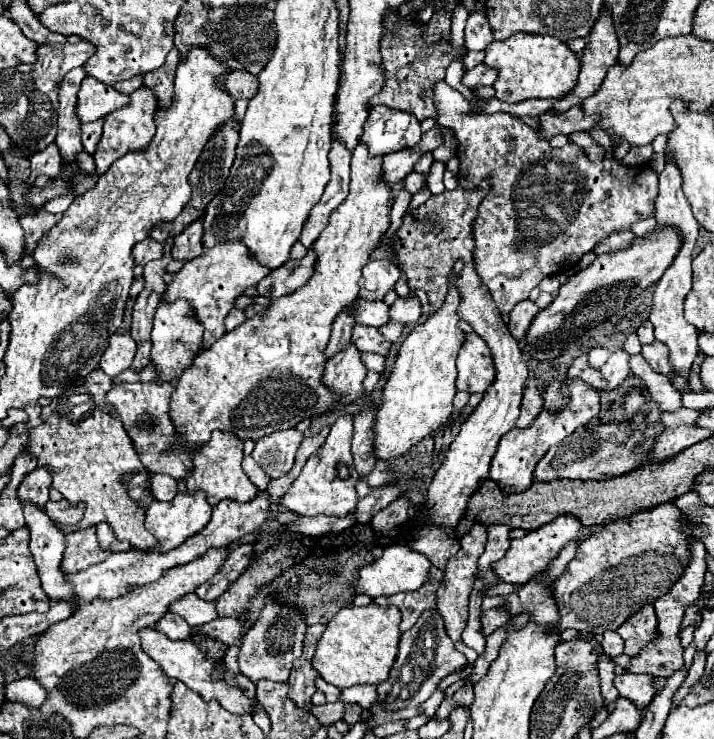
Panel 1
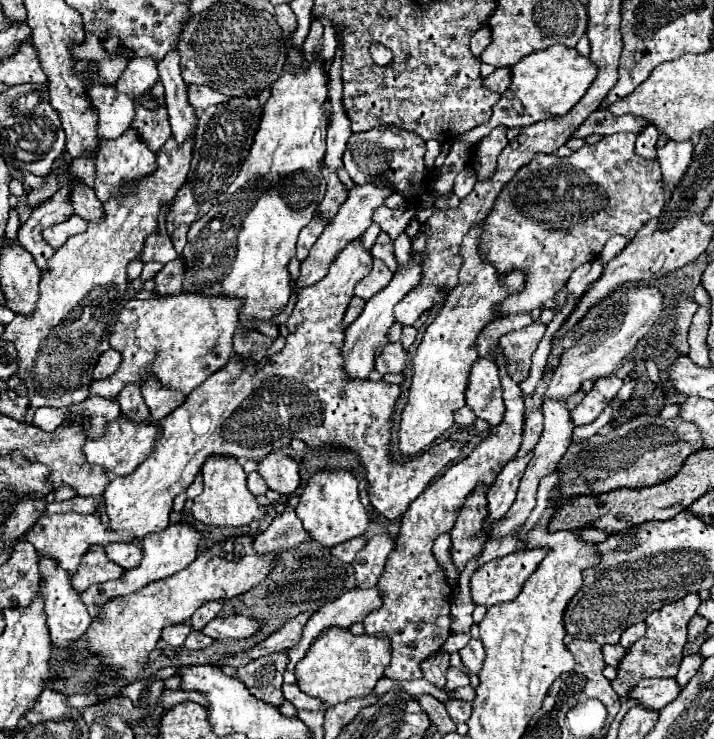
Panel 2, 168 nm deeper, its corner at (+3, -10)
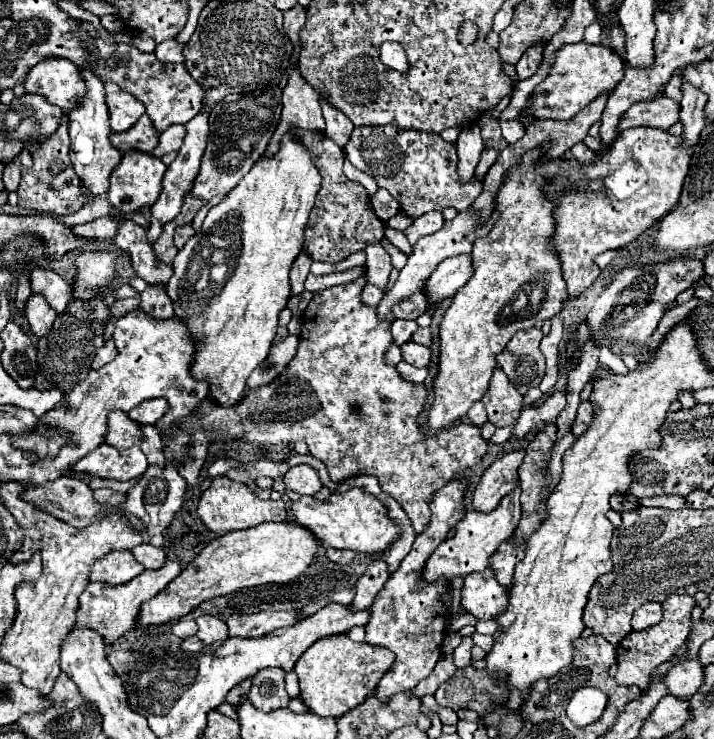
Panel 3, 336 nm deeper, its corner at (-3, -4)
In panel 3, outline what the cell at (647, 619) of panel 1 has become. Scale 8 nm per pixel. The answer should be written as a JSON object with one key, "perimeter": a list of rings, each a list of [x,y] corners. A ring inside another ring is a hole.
{"perimeter":[[[648,602],[648,604],[640,606],[638,610],[634,610],[632,630],[646,630],[646,628],[654,626],[656,622],[660,622],[660,618],[662,618],[662,604]]]}

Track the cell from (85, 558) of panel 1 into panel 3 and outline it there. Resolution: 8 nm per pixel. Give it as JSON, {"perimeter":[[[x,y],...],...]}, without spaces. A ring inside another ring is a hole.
{"perimeter":[[[118,550],[118,552],[110,552],[92,566],[90,580],[118,586],[130,582],[144,570],[146,568],[132,556],[130,550]]]}

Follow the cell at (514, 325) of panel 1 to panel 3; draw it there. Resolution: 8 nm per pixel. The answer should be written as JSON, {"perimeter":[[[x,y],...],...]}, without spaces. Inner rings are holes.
{"perimeter":[[[538,328],[520,330],[508,342],[506,350],[498,354],[498,366],[506,372],[510,384],[526,396],[530,388],[536,388],[546,374],[544,354],[540,352],[542,332]]]}

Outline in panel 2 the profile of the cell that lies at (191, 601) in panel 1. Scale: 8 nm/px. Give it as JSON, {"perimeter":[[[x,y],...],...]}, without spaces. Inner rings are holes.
{"perimeter":[[[228,616],[228,618],[214,618],[202,628],[202,632],[214,640],[224,640],[224,638],[246,638],[254,634],[258,628],[260,624],[246,616]]]}

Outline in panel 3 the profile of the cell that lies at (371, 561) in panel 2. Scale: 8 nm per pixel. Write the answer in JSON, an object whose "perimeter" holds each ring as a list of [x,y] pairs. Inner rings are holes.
{"perimeter":[[[374,560],[364,576],[356,582],[356,596],[354,602],[350,604],[352,612],[358,610],[368,610],[376,598],[376,594],[382,590],[382,586],[388,580],[388,566],[384,560]]]}

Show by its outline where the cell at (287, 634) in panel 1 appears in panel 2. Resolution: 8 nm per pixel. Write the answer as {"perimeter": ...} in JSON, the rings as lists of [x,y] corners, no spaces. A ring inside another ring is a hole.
{"perimeter":[[[286,650],[272,652],[268,656],[256,658],[240,668],[236,668],[238,678],[246,684],[246,688],[262,702],[280,706],[284,702],[282,696],[282,676],[288,666],[288,656],[284,656]]]}

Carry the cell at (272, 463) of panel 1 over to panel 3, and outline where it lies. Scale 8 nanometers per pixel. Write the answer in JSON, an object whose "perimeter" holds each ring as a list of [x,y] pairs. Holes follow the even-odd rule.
{"perimeter":[[[298,464],[298,466],[290,468],[284,476],[284,484],[286,484],[286,488],[290,488],[298,494],[308,494],[308,496],[320,492],[320,488],[322,488],[318,472],[308,464]]]}

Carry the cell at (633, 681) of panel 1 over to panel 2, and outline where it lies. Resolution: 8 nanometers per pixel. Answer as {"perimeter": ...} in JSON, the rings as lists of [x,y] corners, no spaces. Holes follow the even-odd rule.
{"perimeter":[[[656,678],[656,680],[640,680],[632,692],[628,692],[628,700],[638,700],[640,706],[660,710],[668,702],[672,702],[680,694],[680,688],[674,678]]]}

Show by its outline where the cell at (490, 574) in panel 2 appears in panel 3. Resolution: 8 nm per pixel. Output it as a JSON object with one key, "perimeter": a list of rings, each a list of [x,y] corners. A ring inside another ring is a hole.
{"perimeter":[[[492,568],[474,572],[462,584],[462,608],[478,620],[492,620],[508,608],[508,590],[494,578]]]}

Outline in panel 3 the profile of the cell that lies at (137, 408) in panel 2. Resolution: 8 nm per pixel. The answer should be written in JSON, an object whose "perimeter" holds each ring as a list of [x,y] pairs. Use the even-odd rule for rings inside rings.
{"perimeter":[[[142,426],[142,432],[144,432],[144,438],[142,438],[140,448],[142,448],[144,454],[146,454],[148,464],[150,464],[150,466],[164,468],[164,466],[166,466],[166,456],[164,456],[162,440],[160,440],[160,434],[158,434],[156,426]]]}

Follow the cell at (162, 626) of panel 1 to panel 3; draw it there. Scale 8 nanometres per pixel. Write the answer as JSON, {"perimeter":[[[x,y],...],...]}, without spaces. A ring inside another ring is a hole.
{"perimeter":[[[188,618],[188,620],[180,620],[176,624],[172,624],[172,634],[176,634],[178,638],[186,638],[186,636],[194,636],[198,632],[198,624]]]}

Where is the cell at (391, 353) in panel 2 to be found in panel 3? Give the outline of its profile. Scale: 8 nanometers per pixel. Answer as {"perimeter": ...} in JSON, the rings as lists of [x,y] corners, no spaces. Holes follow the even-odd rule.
{"perimeter":[[[406,342],[402,346],[402,356],[404,356],[404,360],[408,364],[412,364],[416,368],[428,368],[430,358],[432,358],[432,352],[430,352],[430,348],[420,346],[416,342]]]}

